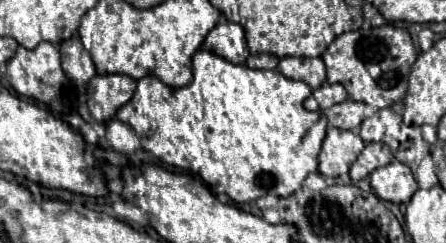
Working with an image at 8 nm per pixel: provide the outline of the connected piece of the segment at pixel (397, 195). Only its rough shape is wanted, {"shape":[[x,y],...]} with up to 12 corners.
{"shape":[[392,159],[370,175],[374,193],[408,203],[418,183],[408,165]]}

